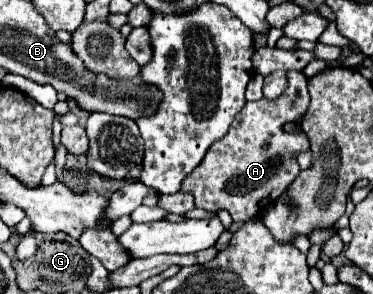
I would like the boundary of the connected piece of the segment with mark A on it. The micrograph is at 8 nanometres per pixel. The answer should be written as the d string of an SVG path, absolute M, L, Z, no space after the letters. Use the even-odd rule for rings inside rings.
M287 72L287 90L277 100L247 102L235 116L225 138L217 140L205 154L201 164L185 178L181 192L189 192L195 198L195 206L203 210L229 210L233 222L247 222L253 216L263 214L283 190L299 174L297 154L307 152L309 138L301 128L301 120L309 108L307 78L303 72ZM287 124L295 124L295 130L287 130Z

